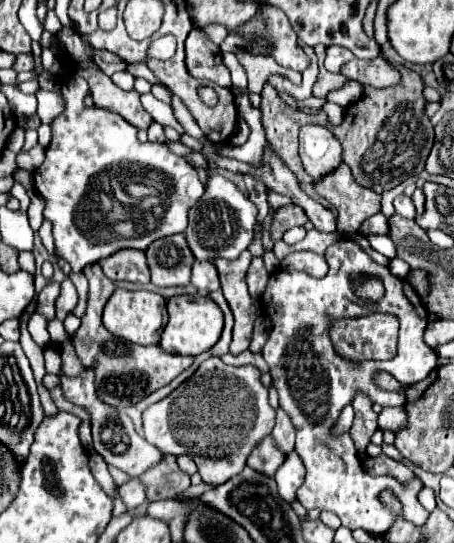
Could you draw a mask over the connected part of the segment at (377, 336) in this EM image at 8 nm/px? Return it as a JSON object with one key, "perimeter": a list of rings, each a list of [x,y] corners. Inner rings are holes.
{"perimeter":[[[392,314],[340,320],[330,326],[330,336],[336,350],[348,360],[386,360],[396,354],[398,320]]]}

